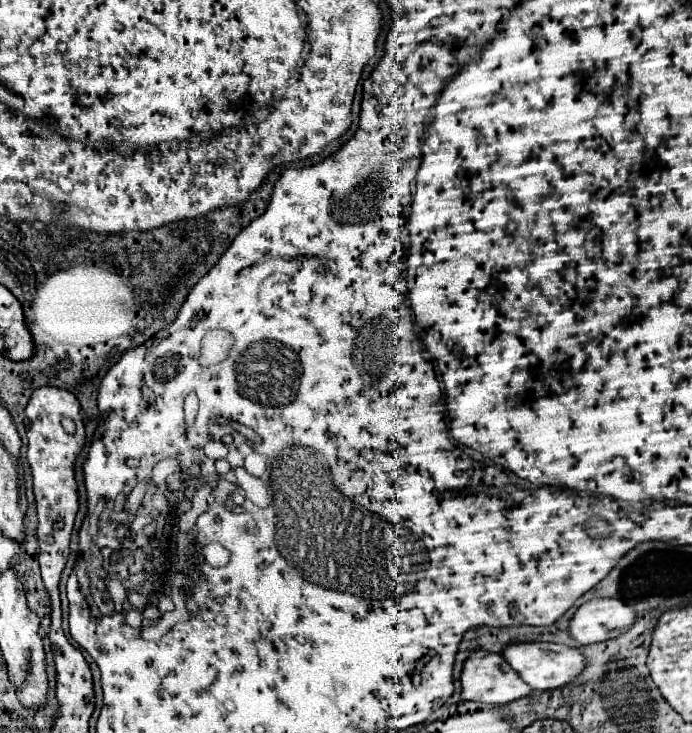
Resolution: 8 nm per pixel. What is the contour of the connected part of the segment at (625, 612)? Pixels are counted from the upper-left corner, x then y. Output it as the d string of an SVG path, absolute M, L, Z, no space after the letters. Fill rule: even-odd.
M596 597L578 607L570 621L570 635L580 645L602 643L620 637L622 631L628 631L636 623L636 619L638 613L620 597Z

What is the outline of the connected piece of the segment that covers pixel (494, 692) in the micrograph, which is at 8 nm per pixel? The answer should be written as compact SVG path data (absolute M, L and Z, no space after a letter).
M472 651L462 669L462 699L464 701L482 701L488 705L504 705L522 697L530 697L536 691L522 681L522 677L506 663L506 659L498 653L488 651Z

